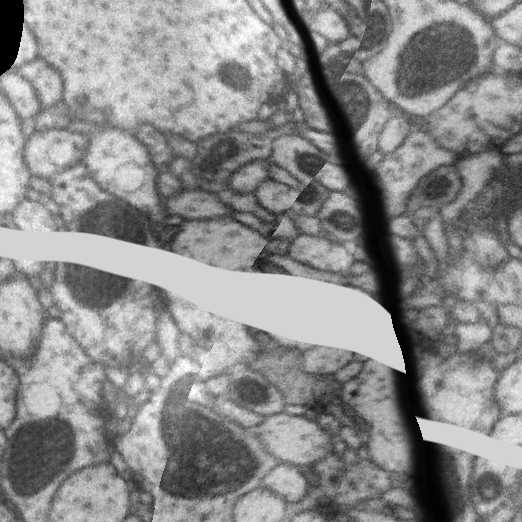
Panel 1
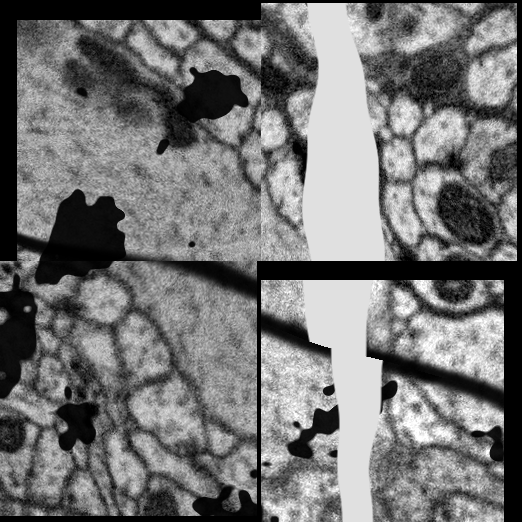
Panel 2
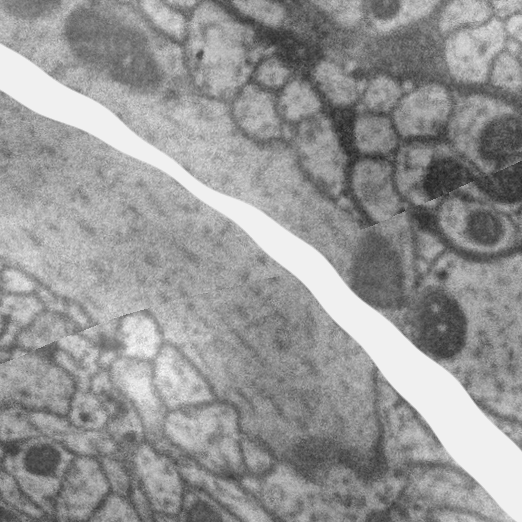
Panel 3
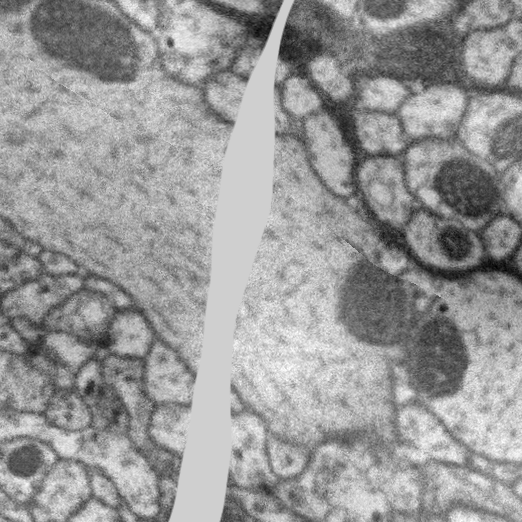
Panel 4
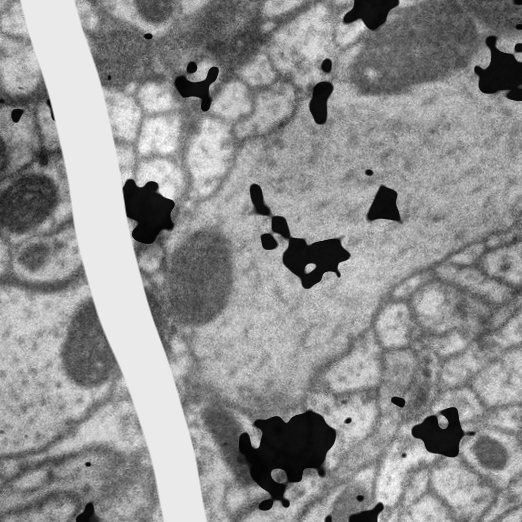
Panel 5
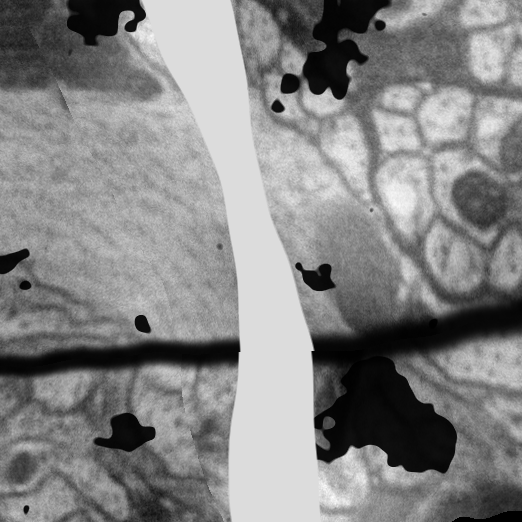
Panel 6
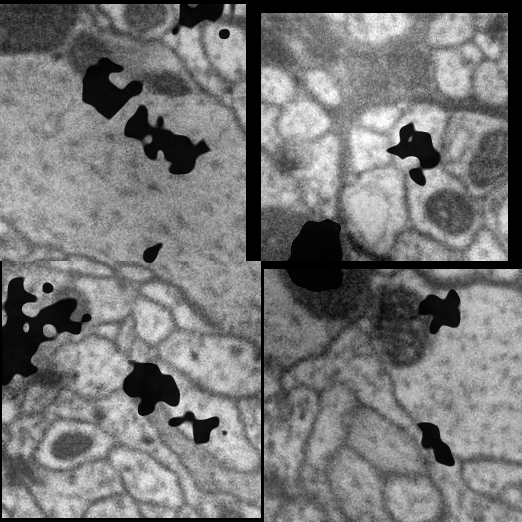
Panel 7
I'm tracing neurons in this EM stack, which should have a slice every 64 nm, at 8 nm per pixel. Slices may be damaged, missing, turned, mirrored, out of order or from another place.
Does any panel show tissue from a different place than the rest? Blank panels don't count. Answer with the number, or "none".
1

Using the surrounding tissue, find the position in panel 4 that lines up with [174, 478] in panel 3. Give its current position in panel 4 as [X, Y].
[153, 481]

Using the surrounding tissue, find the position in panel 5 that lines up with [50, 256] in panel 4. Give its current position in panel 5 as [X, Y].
[481, 246]

